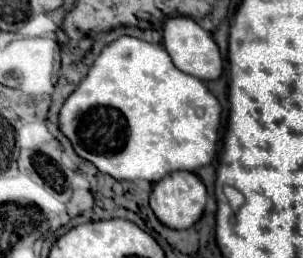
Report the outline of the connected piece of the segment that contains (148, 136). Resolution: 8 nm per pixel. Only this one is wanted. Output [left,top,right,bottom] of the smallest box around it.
[59,35,221,183]

